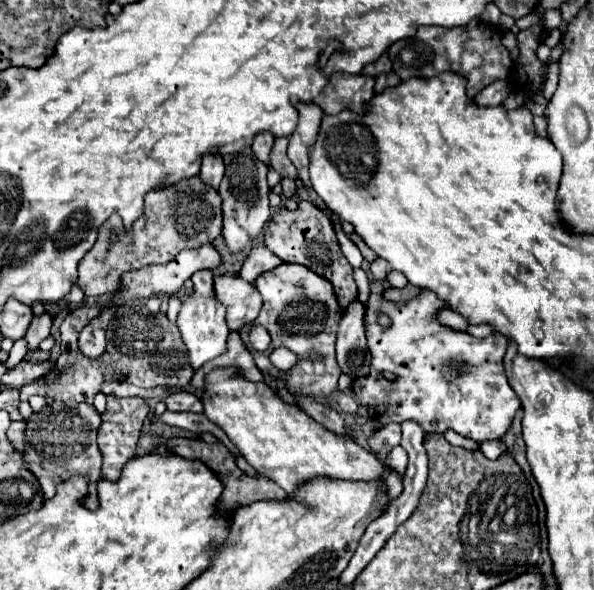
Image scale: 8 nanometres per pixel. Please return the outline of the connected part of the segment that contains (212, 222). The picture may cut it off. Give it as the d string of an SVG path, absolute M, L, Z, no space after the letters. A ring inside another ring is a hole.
M199 176L185 178L177 184L155 188L145 196L145 210L143 216L139 216L133 226L123 228L123 224L117 224L117 216L111 214L111 220L107 220L99 228L99 238L95 246L87 252L87 256L79 262L79 278L77 284L89 298L97 298L101 294L113 294L121 288L121 276L131 270L139 270L149 264L167 264L171 262L183 248L199 248L203 244L213 242L223 230L223 210L221 210L221 196L215 188L201 182ZM117 232L117 240L111 240L111 234Z

